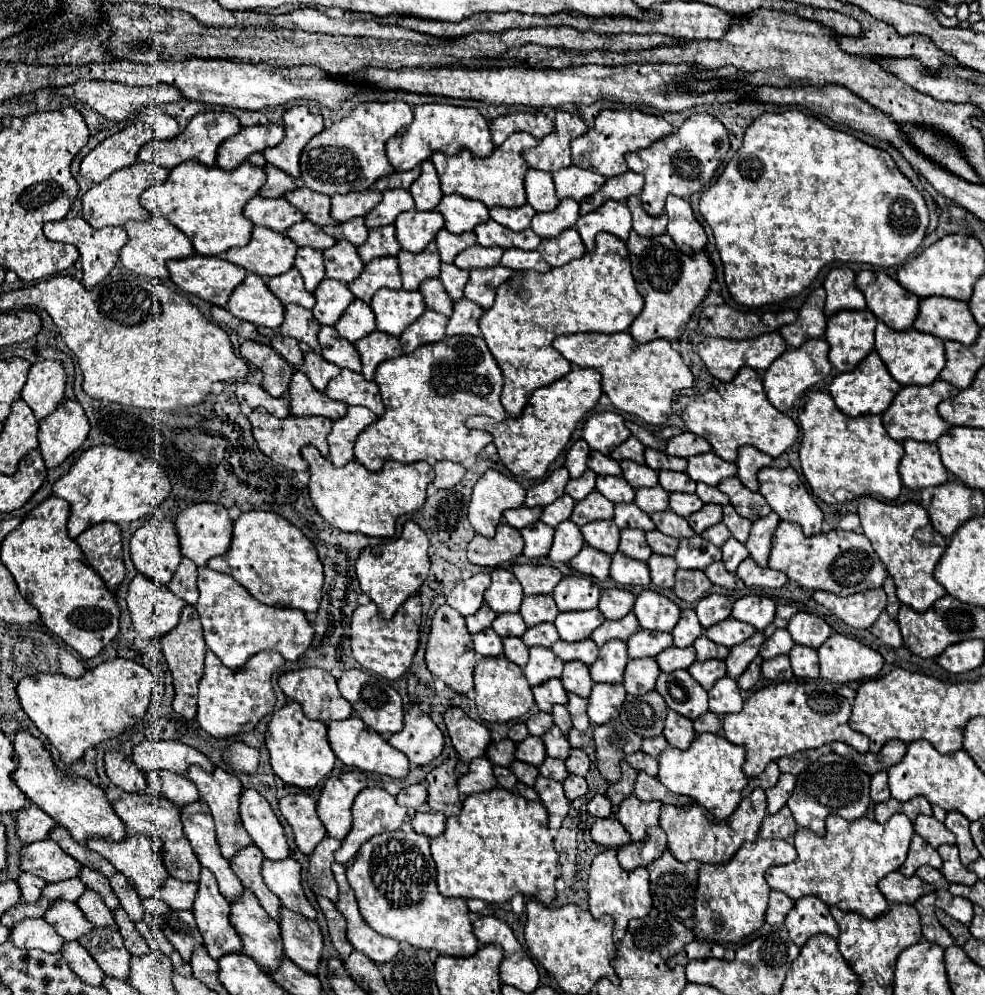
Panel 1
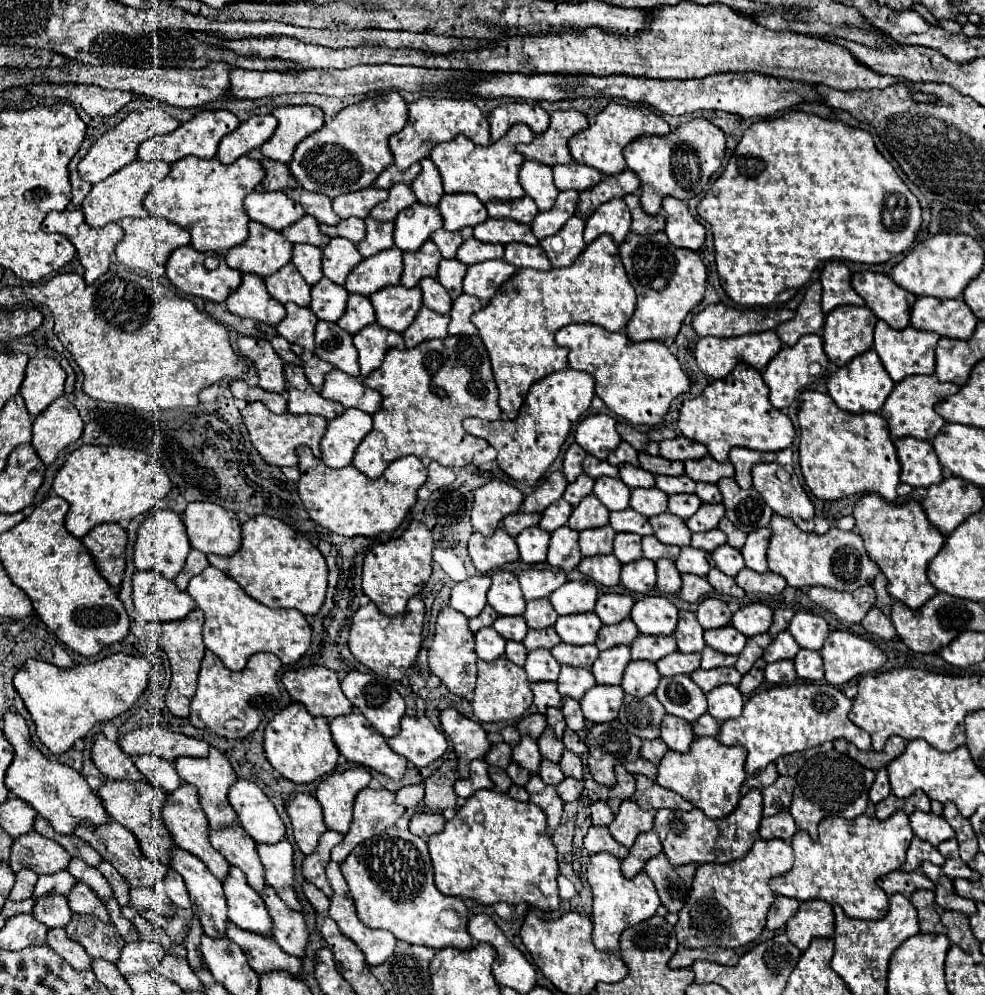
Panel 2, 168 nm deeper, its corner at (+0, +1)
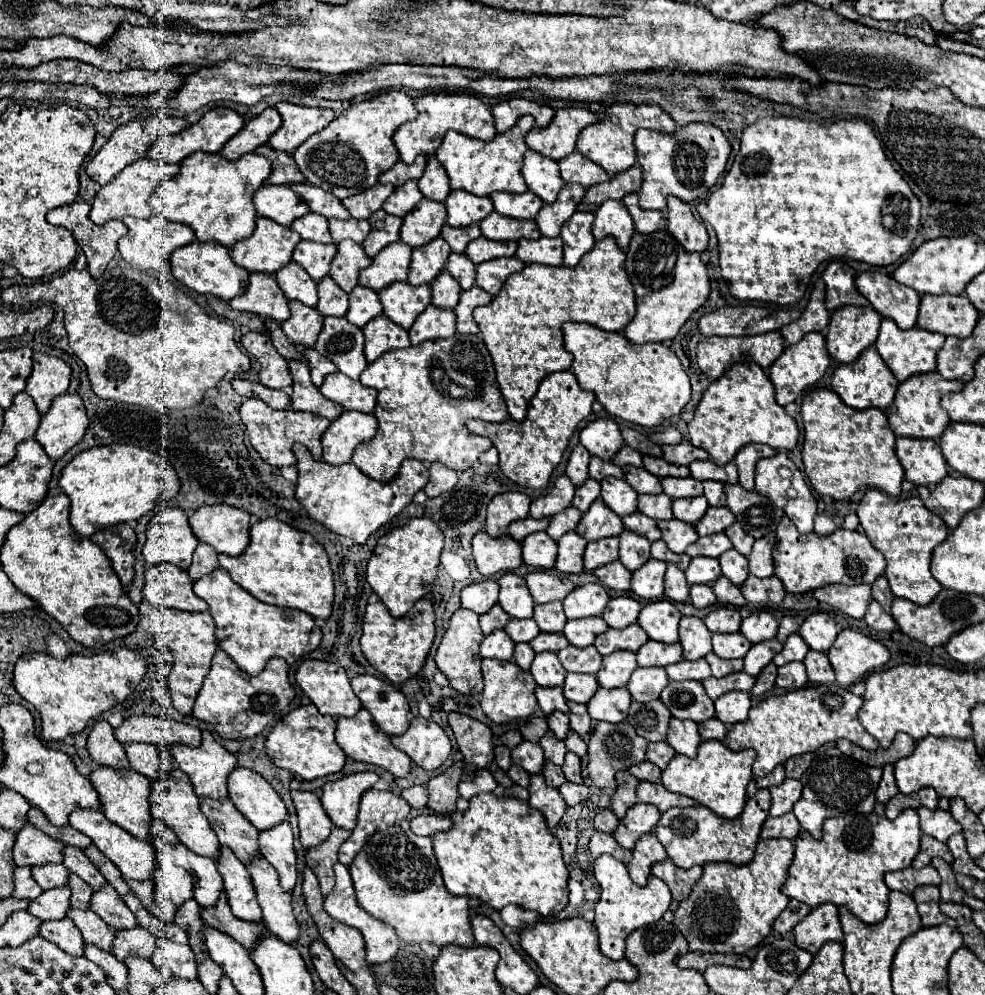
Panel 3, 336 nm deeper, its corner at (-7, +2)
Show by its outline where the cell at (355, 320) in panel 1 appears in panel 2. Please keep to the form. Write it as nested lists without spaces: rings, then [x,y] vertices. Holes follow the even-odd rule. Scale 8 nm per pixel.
[[[349,294],[347,310],[339,318],[337,326],[347,330],[349,334],[357,334],[359,330],[363,330],[365,326],[369,326],[373,322],[375,322],[375,312],[373,312],[369,298],[361,296],[361,294]]]

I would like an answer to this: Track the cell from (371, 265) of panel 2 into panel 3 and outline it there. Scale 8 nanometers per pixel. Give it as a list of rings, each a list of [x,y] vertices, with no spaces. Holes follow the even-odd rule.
[[[402,241],[388,245],[372,259],[372,263],[366,269],[362,269],[360,285],[380,291],[394,281],[406,281],[410,255],[412,247]]]

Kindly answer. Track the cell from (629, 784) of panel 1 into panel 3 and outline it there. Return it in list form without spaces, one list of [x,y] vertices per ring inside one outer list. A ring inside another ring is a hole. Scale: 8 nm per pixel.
[[[620,771],[616,775],[616,791],[612,795],[612,805],[610,809],[614,811],[614,815],[618,819],[622,819],[626,815],[626,811],[638,803],[638,797],[636,797],[636,787],[638,787],[638,779],[634,775],[630,775],[628,771]]]

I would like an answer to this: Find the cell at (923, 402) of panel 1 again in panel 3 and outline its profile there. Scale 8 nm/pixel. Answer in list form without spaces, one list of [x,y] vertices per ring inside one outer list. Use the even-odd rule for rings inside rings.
[[[932,371],[932,373],[918,373],[914,377],[908,377],[906,381],[902,381],[898,385],[896,397],[892,401],[890,407],[884,409],[886,417],[888,417],[888,425],[894,431],[894,435],[906,435],[906,437],[916,437],[916,439],[936,439],[944,433],[944,429],[950,423],[948,413],[940,407],[940,399],[944,393],[952,393],[952,391],[960,391],[964,387],[964,383],[960,379],[948,381],[944,379],[940,373]]]

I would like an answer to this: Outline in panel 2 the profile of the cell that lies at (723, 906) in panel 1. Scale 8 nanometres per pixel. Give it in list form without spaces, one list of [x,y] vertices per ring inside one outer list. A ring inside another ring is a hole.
[[[757,840],[747,856],[729,864],[701,864],[695,872],[689,900],[679,910],[677,940],[687,948],[739,948],[753,942],[765,928],[765,916],[773,904],[769,880],[793,866],[793,848],[785,840]]]

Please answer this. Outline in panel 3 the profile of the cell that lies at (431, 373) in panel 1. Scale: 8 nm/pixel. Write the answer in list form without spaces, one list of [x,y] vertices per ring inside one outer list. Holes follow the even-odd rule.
[[[460,335],[436,341],[424,341],[422,345],[412,345],[406,349],[394,349],[378,357],[378,361],[370,363],[360,377],[362,385],[374,387],[378,391],[374,417],[378,419],[378,431],[368,443],[360,443],[354,451],[352,463],[366,475],[376,481],[390,481],[400,469],[404,459],[418,461],[438,461],[454,471],[470,469],[478,457],[492,447],[492,441],[486,437],[472,435],[466,429],[468,419],[482,419],[500,423],[508,417],[508,409],[504,397],[496,387],[496,375],[492,357],[480,335]]]

